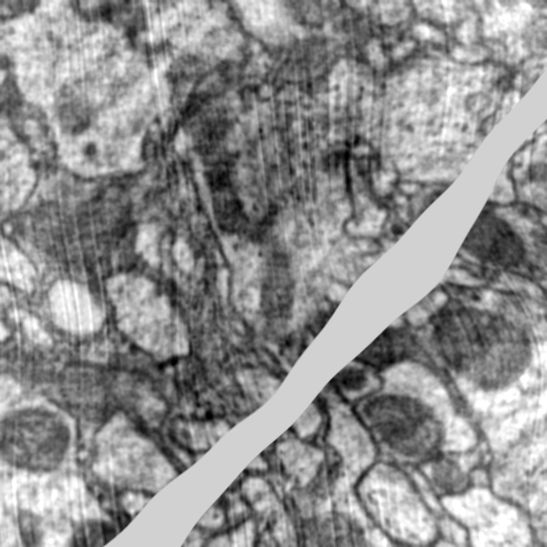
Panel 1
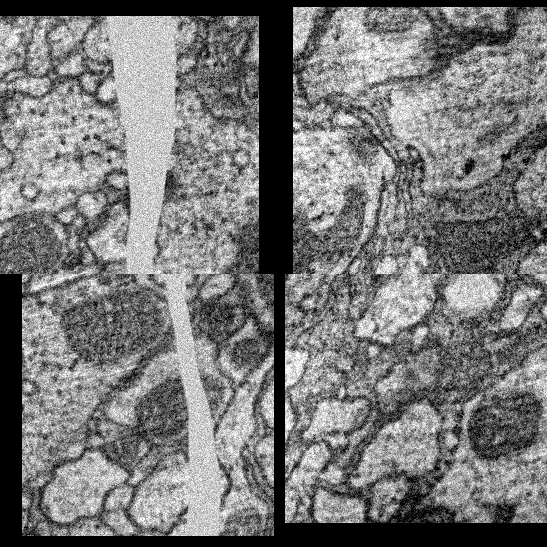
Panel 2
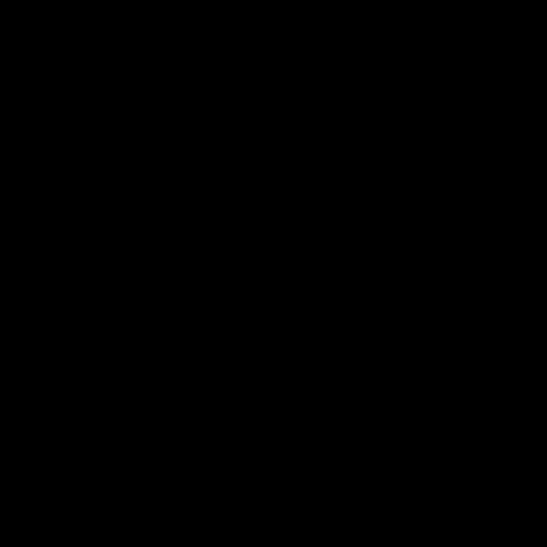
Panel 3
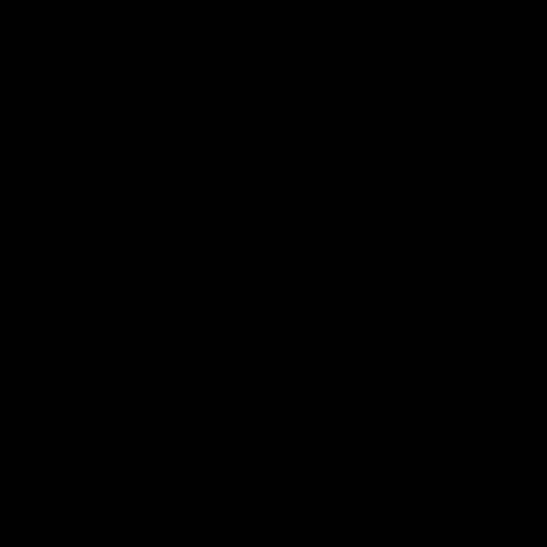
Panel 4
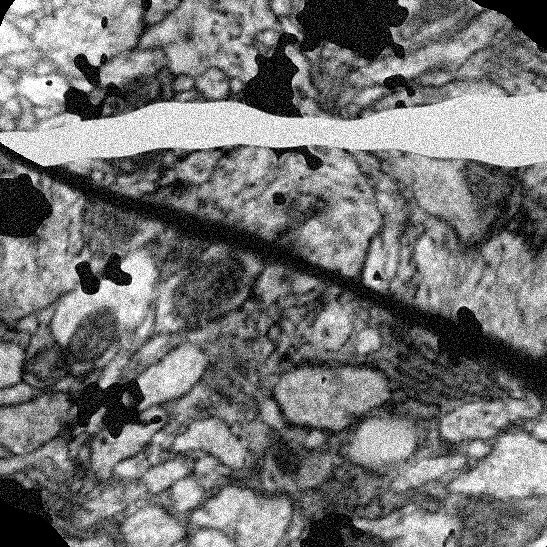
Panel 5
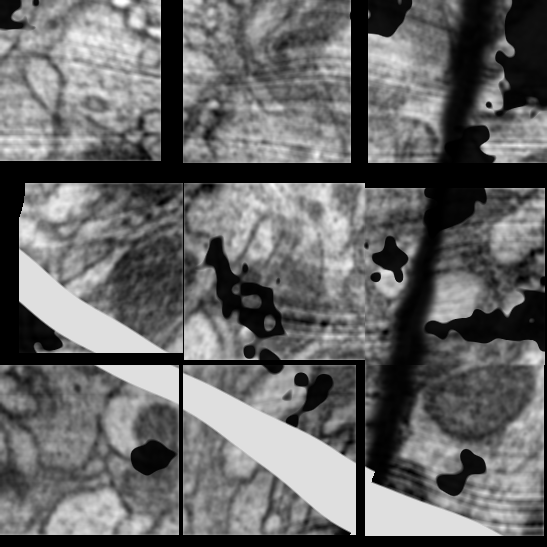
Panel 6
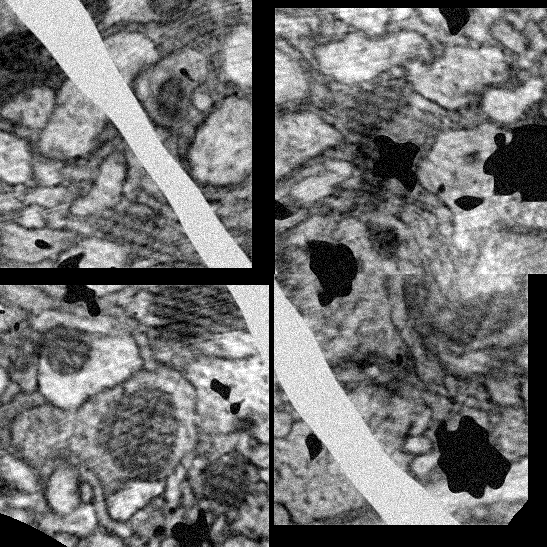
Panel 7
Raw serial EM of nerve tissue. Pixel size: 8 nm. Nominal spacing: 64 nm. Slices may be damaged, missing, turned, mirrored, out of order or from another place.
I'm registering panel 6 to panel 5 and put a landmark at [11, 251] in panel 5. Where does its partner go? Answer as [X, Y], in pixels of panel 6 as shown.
[32, 426]

